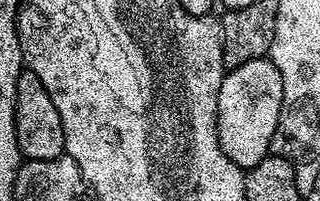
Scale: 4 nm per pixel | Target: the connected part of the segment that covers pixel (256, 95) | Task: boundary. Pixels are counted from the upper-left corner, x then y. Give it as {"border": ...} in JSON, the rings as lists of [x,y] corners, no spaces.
{"border":[[[268,57],[242,63],[224,75],[217,102],[218,144],[239,168],[249,170],[270,153],[283,97],[281,74]]]}

